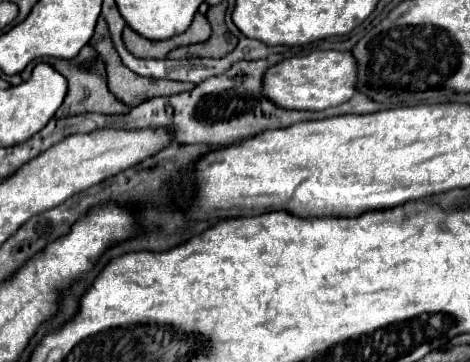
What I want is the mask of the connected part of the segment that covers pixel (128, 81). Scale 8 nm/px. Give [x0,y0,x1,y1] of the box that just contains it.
[88,17,160,107]

